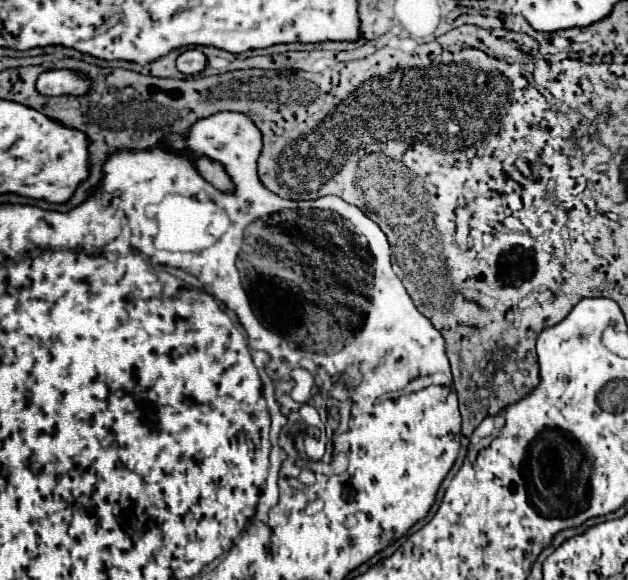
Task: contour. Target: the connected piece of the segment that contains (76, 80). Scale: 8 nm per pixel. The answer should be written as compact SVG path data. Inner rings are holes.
M46 70L36 82L38 92L44 96L76 96L76 92L88 92L88 86L88 78L74 70Z

